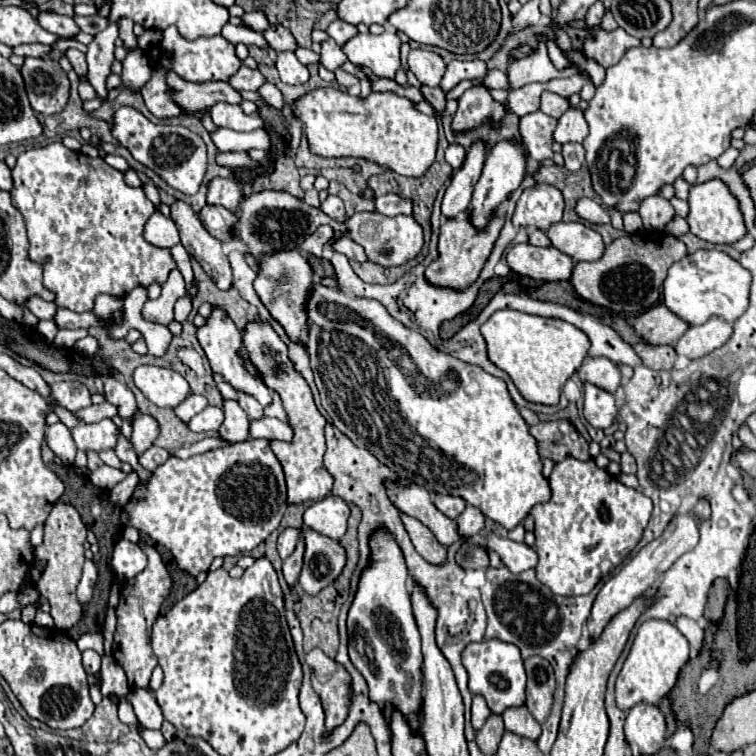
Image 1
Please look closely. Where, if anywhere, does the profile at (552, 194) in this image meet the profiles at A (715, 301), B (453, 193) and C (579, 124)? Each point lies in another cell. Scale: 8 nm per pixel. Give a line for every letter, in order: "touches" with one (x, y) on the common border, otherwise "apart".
A: apart
B: apart
C: apart

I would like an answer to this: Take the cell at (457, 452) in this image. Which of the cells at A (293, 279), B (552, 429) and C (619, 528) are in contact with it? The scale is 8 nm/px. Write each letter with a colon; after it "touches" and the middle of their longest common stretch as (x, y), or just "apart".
A: touches (305, 312)
B: touches (536, 442)
C: touches (543, 502)

